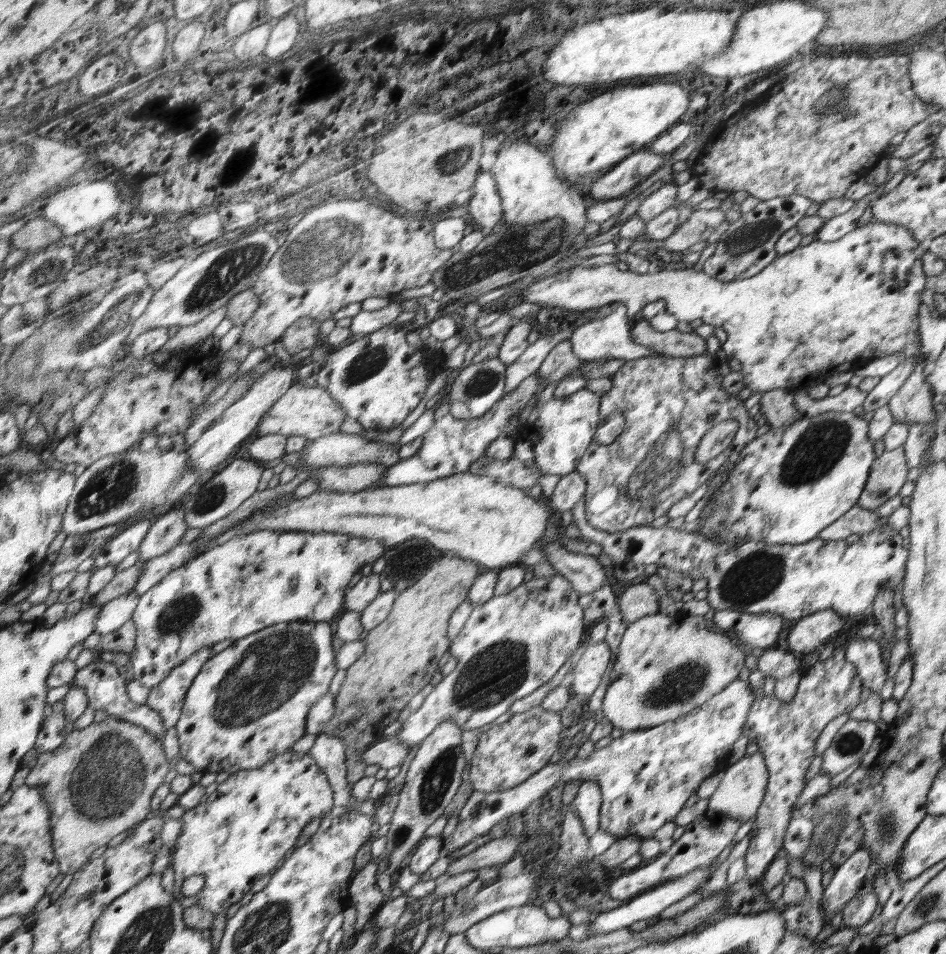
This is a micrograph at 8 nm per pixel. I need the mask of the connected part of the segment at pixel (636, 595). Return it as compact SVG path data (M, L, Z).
M642 581L632 584L617 597L623 619L630 625L644 616L659 612L658 594L654 587Z

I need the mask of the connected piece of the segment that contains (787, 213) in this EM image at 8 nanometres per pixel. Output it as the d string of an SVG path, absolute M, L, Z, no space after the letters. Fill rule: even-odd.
M799 194L779 196L767 201L760 201L750 212L741 214L738 220L726 229L718 241L714 254L704 262L701 271L721 282L746 280L758 275L777 257L774 245L788 228L792 228L800 220L813 201Z

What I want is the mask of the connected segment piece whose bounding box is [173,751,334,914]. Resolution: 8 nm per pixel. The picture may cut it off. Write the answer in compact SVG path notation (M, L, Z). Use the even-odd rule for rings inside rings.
M286 752L270 759L263 767L233 773L204 804L191 808L181 818L184 830L174 852L173 868L176 869L177 880L174 895L182 900L187 909L203 906L216 914L228 912L234 904L241 902L240 898L252 888L256 880L278 868L278 864L294 846L302 828L314 818L326 817L332 808L332 788L326 774L307 753ZM196 874L204 874L204 888L194 896L184 896L184 882Z

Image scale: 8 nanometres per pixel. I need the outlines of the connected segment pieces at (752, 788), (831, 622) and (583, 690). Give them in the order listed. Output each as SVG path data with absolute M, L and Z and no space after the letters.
M756 752L755 754L746 755L736 764L729 766L720 782L716 787L716 792L709 798L708 808L710 811L727 816L728 818L739 818L742 823L750 820L757 814L757 808L761 806L769 786L770 774L765 762L765 754Z
M828 609L798 619L796 625L784 636L785 648L790 653L814 652L814 648L826 644L838 630L844 628L838 613Z
M605 640L596 643L588 642L586 650L572 670L570 681L575 694L580 695L581 699L590 696L600 684L600 678L606 672L608 664L610 664L608 643Z

